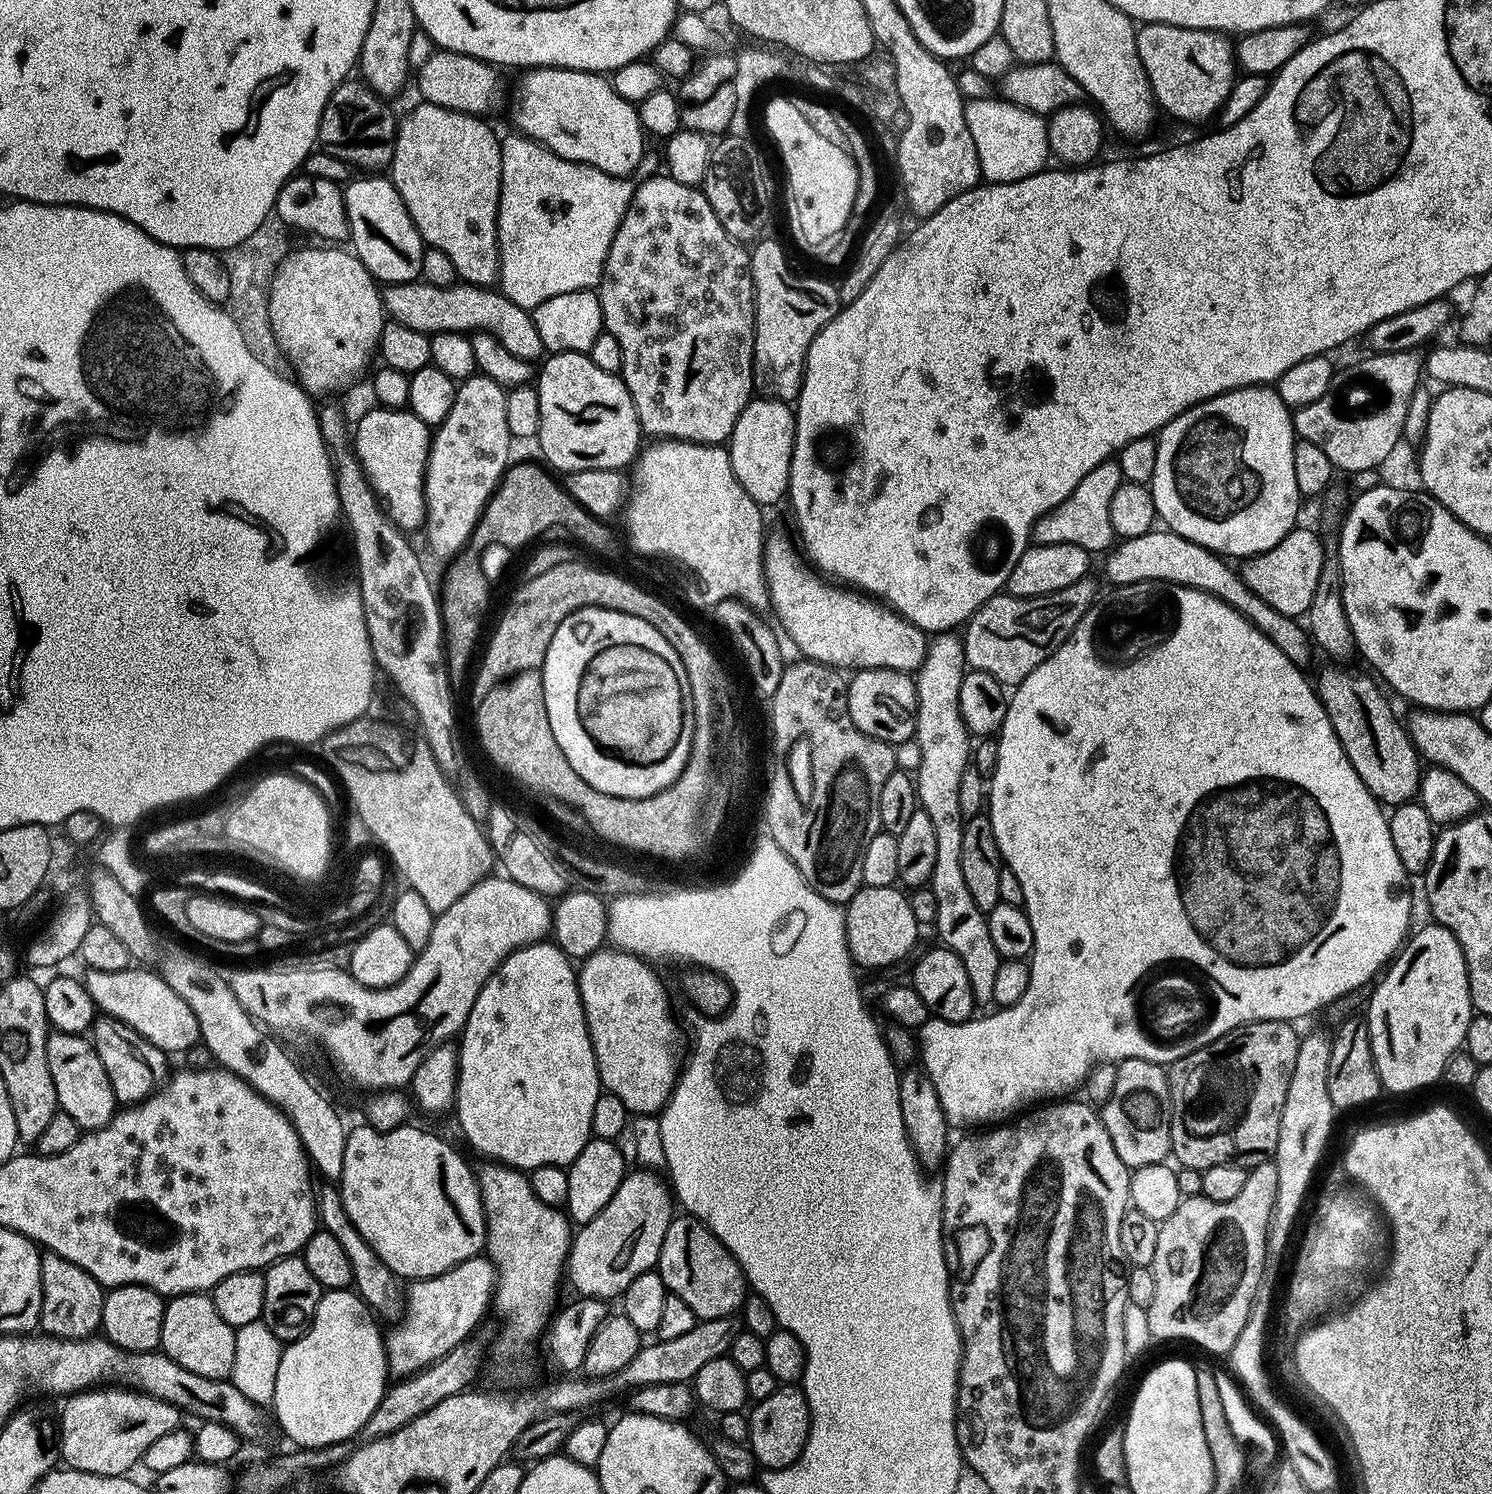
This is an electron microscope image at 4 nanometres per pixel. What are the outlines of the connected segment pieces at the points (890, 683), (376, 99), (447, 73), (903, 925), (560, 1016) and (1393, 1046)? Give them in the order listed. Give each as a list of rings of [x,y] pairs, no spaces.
[[[868,668],[857,671],[849,679],[848,717],[864,734],[870,734],[893,746],[913,739],[916,731],[916,683],[906,672],[889,668]]]
[[[363,79],[343,80],[332,91],[332,97],[322,110],[319,143],[335,156],[343,156],[349,166],[361,164],[364,170],[387,169],[392,162],[390,149],[398,127],[398,116],[388,109],[388,104],[389,101],[379,96]]]
[[[435,50],[430,58],[414,72],[414,84],[420,91],[419,99],[426,104],[442,106],[455,112],[469,112],[472,116],[487,117],[491,108],[504,100],[504,84],[493,65],[461,52]]]
[[[896,886],[860,887],[854,898],[848,900],[843,913],[848,952],[861,969],[888,968],[906,959],[908,951],[916,944],[916,935],[922,932],[921,925],[915,920],[909,897]]]
[[[541,942],[539,944],[527,944],[512,952],[497,966],[491,978],[480,988],[478,998],[470,1010],[468,1020],[464,1023],[462,1035],[458,1040],[460,1053],[460,1073],[456,1083],[456,1103],[454,1105],[454,1117],[460,1123],[460,1132],[464,1140],[476,1152],[481,1152],[484,1158],[498,1164],[507,1164],[510,1168],[531,1170],[541,1168],[547,1164],[567,1166],[582,1154],[582,1150],[588,1145],[592,1136],[592,1118],[594,1116],[594,1102],[598,1102],[602,1085],[596,1055],[592,1049],[592,1039],[588,1034],[588,1027],[584,1018],[584,1007],[580,998],[580,991],[576,985],[577,969],[573,961],[554,942]]]
[[[1428,922],[1425,928],[1415,932],[1416,929],[1387,965],[1383,975],[1375,981],[1376,989],[1368,1000],[1366,1019],[1370,1050],[1385,1093],[1416,1092],[1435,1080],[1439,1081],[1443,1077],[1448,1059],[1461,1051],[1466,1038],[1466,1026],[1474,1015],[1472,995],[1468,989],[1468,967],[1458,938],[1454,938],[1450,930],[1435,922]]]

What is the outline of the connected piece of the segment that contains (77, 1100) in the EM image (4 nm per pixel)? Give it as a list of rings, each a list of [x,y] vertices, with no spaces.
[[[49,1031],[46,1062],[50,1062],[50,1078],[54,1078],[59,1111],[70,1114],[81,1130],[101,1128],[110,1123],[118,1111],[118,1101],[110,1086],[106,1066],[102,1066],[95,1043],[87,1035]]]

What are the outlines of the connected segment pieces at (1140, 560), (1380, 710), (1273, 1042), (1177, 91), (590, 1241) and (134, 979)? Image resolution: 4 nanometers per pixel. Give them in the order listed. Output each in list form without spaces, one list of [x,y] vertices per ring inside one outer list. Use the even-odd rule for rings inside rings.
[[[1153,530],[1132,540],[1121,539],[1107,553],[1106,559],[1108,561],[1104,564],[1104,572],[1116,584],[1139,586],[1145,582],[1163,582],[1186,584],[1203,592],[1209,592],[1211,596],[1225,600],[1230,607],[1241,612],[1262,635],[1268,636],[1270,642],[1278,646],[1278,650],[1282,650],[1282,654],[1286,654],[1286,658],[1290,658],[1290,662],[1294,662],[1294,666],[1303,669],[1312,660],[1314,641],[1307,627],[1299,619],[1278,614],[1274,606],[1266,606],[1266,602],[1262,602],[1262,598],[1258,598],[1246,586],[1239,571],[1235,567],[1227,568],[1224,565],[1227,563],[1209,548],[1198,546],[1176,532]]]
[[[1336,662],[1329,665],[1314,680],[1314,687],[1316,695],[1324,703],[1350,766],[1354,766],[1366,790],[1370,790],[1381,805],[1409,803],[1420,790],[1422,760],[1407,727],[1392,713],[1387,698],[1376,689],[1377,681],[1371,675],[1368,677],[1360,672],[1351,672],[1348,666]]]
[[[1255,1020],[1230,1029],[1222,1034],[1219,1040],[1203,1048],[1192,1048],[1182,1058],[1167,1065],[1168,1085],[1170,1086],[1170,1102],[1172,1103],[1172,1125],[1170,1138],[1172,1139],[1171,1155],[1176,1156],[1180,1168],[1194,1168],[1203,1170],[1219,1164],[1240,1164],[1243,1168],[1251,1169],[1253,1166],[1263,1164],[1269,1158],[1275,1157],[1278,1146],[1278,1134],[1282,1126],[1282,1106],[1286,1106],[1286,1090],[1290,1090],[1290,1074],[1294,1074],[1294,1058],[1298,1058],[1298,1046],[1302,1039],[1301,1033],[1296,1033],[1297,1025],[1287,1020]]]
[[[1144,22],[1136,29],[1136,45],[1157,105],[1176,120],[1213,119],[1238,80],[1234,44],[1225,33]]]
[[[652,1170],[637,1171],[625,1175],[618,1190],[614,1190],[614,1198],[595,1218],[575,1229],[564,1276],[579,1297],[619,1297],[634,1278],[660,1263],[662,1238],[674,1219],[674,1196],[663,1175],[655,1176]]]
[[[131,966],[121,971],[104,972],[89,969],[83,984],[95,1007],[103,1014],[126,1022],[136,1033],[158,1046],[165,1054],[182,1052],[198,1042],[199,1024],[190,1006],[164,982],[153,969]]]

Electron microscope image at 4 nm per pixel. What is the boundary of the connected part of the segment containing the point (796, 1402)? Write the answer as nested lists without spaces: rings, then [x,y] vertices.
[[[780,1386],[772,1391],[770,1398],[755,1401],[756,1409],[747,1413],[748,1439],[746,1444],[761,1469],[785,1468],[802,1454],[808,1441],[808,1427],[812,1416],[808,1413],[808,1399],[796,1386]]]

